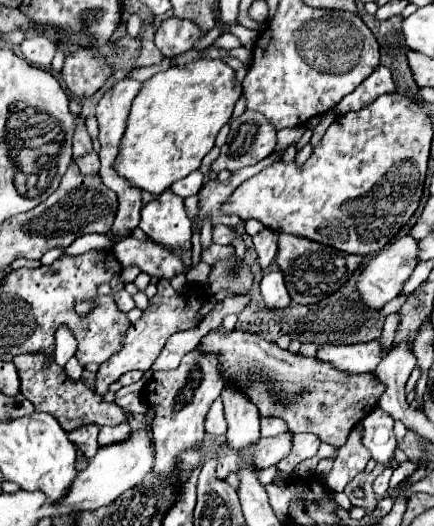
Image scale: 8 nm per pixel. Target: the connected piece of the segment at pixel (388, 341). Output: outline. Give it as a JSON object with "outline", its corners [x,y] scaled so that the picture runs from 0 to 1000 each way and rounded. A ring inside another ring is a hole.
{"outline":[[[906,595],[889,603],[882,629],[873,644],[876,654],[885,665],[899,665],[906,660],[910,633],[915,629],[917,616],[922,612],[922,603],[917,595]]]}

